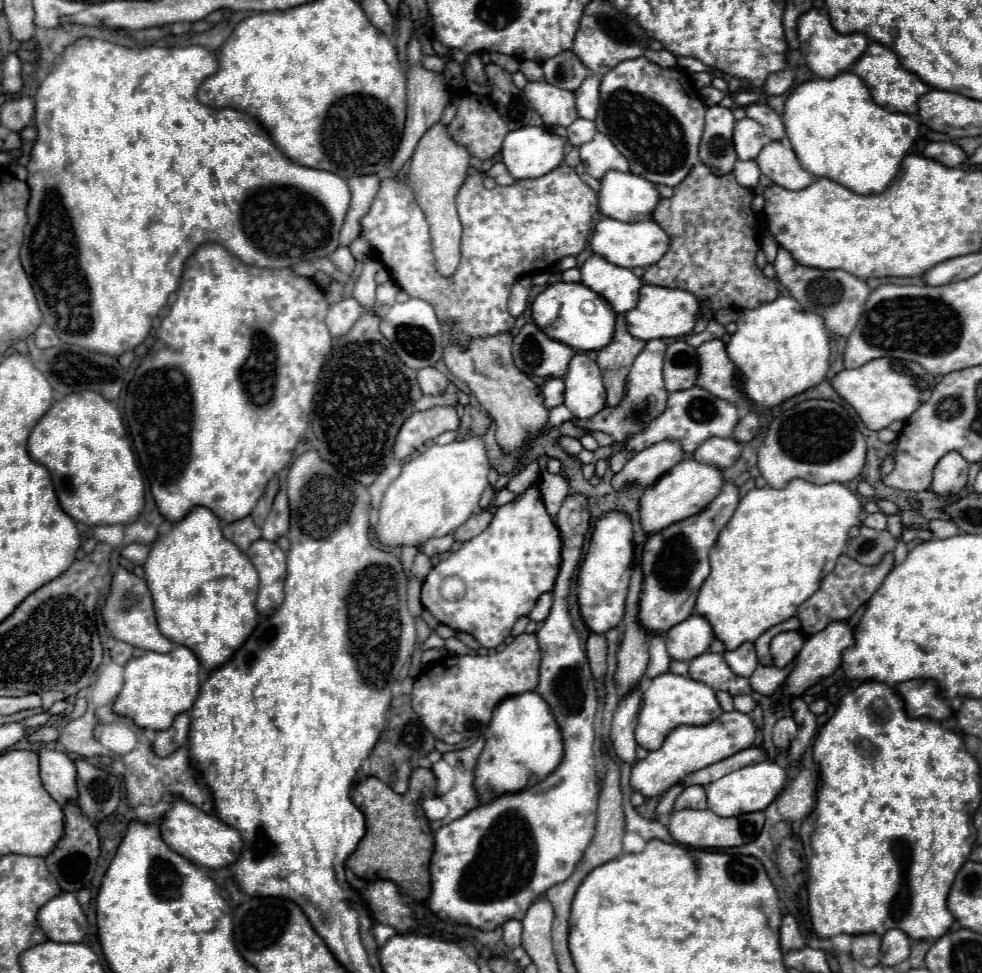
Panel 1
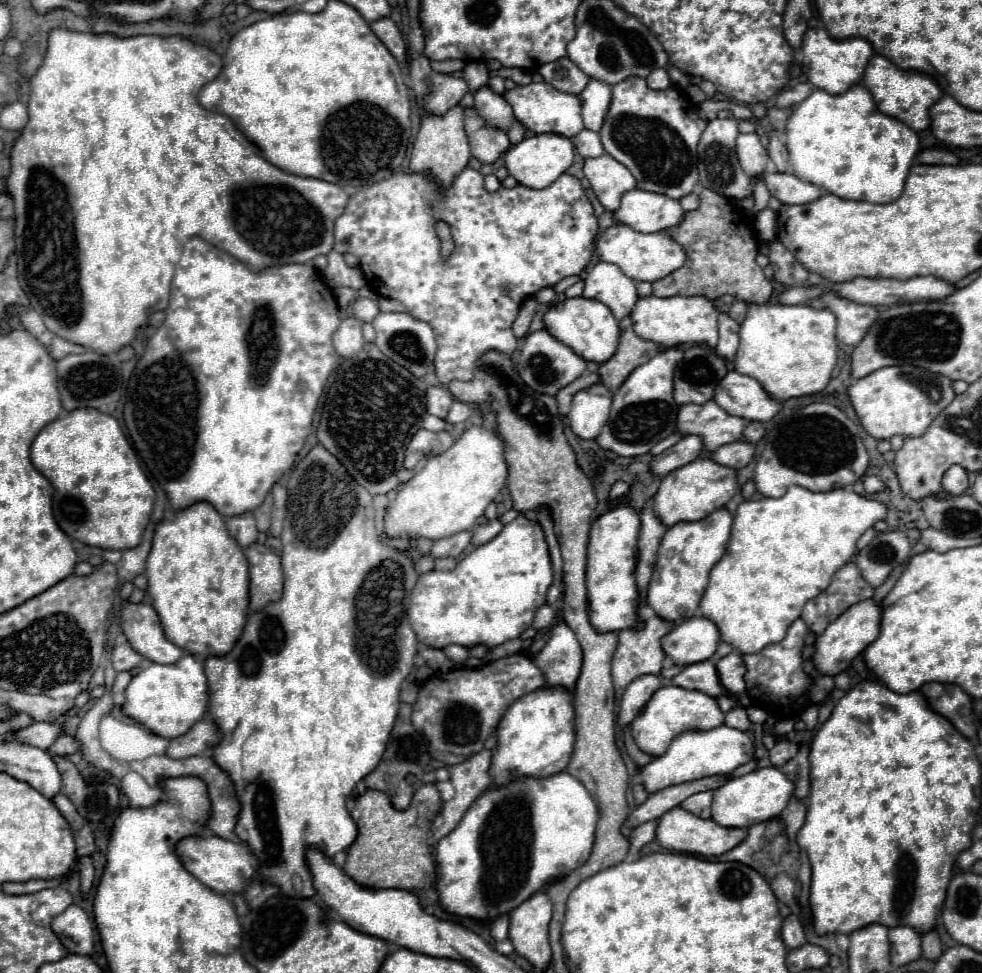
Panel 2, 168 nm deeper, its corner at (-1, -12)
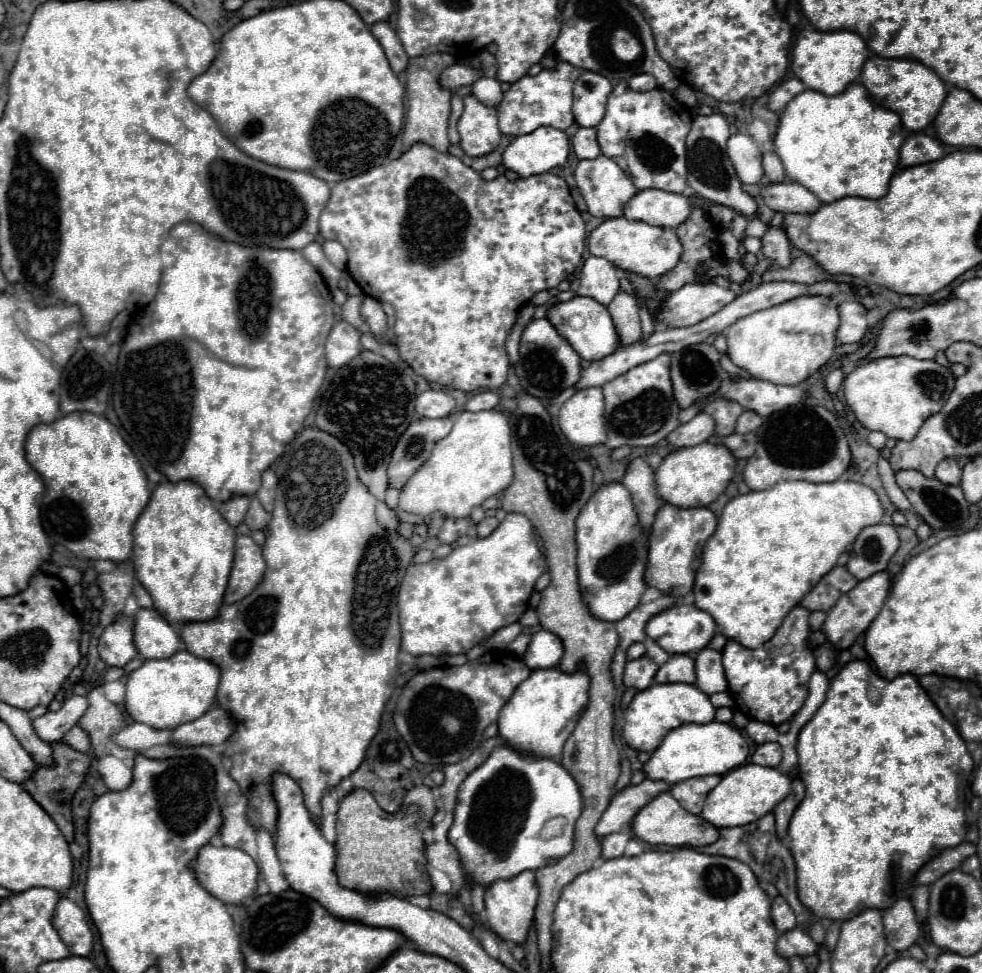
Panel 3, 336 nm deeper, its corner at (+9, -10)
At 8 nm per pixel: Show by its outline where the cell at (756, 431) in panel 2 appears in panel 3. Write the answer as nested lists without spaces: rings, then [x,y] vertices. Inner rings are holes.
[[[744,411],[744,413],[738,417],[736,433],[750,433],[750,431],[756,431],[760,425],[762,425],[762,419],[760,419],[756,413]]]

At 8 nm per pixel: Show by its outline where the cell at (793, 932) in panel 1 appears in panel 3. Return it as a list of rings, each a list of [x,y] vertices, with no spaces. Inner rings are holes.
[[[776,897],[772,901],[772,921],[780,933],[792,931],[796,927],[796,917],[794,917],[790,905],[782,897]]]

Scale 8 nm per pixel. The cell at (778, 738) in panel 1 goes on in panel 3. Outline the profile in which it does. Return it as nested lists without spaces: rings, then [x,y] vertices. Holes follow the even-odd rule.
[[[778,743],[758,745],[758,749],[752,755],[752,761],[756,765],[764,765],[764,767],[778,767],[782,761],[782,749]]]

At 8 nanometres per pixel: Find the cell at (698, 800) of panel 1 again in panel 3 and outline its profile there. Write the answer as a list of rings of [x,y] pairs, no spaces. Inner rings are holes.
[[[706,775],[706,777],[694,777],[682,783],[672,785],[670,793],[672,797],[692,815],[700,815],[706,795],[720,783],[720,775]]]

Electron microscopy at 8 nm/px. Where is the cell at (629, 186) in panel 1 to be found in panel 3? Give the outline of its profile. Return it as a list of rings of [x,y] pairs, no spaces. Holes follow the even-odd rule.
[[[660,189],[638,191],[628,203],[624,203],[624,217],[628,221],[644,221],[658,227],[678,227],[688,219],[690,211],[690,199]]]

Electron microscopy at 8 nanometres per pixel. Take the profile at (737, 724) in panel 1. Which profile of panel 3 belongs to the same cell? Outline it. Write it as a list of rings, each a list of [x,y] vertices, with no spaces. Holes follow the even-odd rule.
[[[710,721],[706,725],[696,723],[684,723],[676,729],[672,729],[660,747],[652,753],[652,757],[644,763],[642,771],[648,779],[662,779],[670,785],[676,785],[680,781],[702,777],[702,775],[726,775],[728,771],[740,767],[748,757],[748,743],[744,737],[730,725],[730,723],[718,723]]]

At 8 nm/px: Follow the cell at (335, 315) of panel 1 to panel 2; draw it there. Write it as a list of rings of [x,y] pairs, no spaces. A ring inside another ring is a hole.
[[[348,317],[342,321],[338,331],[334,333],[334,349],[340,357],[350,359],[354,357],[360,349],[364,347],[364,337],[362,337],[362,321]]]

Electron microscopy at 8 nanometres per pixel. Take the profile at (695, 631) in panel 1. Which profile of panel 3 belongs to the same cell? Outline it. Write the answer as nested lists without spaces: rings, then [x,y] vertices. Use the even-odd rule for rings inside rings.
[[[674,605],[646,625],[646,635],[670,655],[702,651],[716,633],[714,619],[694,605]]]

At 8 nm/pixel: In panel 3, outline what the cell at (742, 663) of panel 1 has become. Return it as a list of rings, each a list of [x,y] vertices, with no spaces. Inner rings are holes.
[[[706,647],[696,655],[696,687],[706,695],[728,691],[728,681],[724,677],[720,651]]]

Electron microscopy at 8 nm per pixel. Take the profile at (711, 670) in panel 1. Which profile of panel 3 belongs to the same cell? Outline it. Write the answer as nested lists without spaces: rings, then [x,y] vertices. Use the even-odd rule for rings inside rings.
[[[672,655],[656,673],[654,683],[696,683],[694,657]]]

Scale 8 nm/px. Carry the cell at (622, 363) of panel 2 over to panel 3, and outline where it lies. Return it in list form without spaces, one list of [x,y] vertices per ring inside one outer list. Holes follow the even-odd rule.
[[[620,291],[614,301],[608,305],[608,311],[612,315],[612,321],[616,325],[620,345],[632,345],[634,341],[642,339],[642,327],[640,327],[640,317],[638,317],[638,305],[636,299],[624,291]]]

